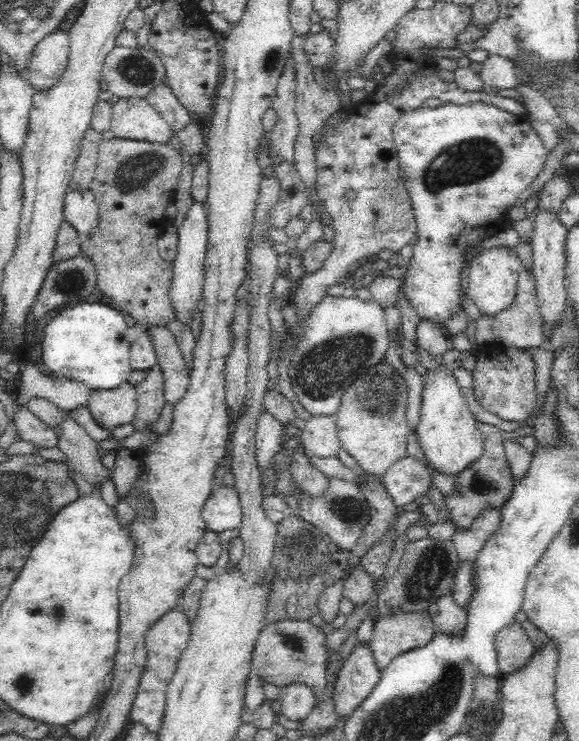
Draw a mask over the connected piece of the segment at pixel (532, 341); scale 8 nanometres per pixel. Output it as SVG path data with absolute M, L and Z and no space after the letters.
M523 268L517 280L514 302L496 313L492 330L497 343L504 348L528 348L546 345L541 333L543 323L538 303L537 287L531 269Z

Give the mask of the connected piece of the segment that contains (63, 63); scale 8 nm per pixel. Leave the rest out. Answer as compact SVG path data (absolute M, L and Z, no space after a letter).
M58 30L41 41L28 64L29 82L38 92L55 86L68 69L70 36Z

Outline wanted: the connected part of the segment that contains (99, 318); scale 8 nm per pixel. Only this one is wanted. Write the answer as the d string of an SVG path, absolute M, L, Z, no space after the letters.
M100 302L71 303L52 317L45 326L42 338L42 358L46 368L56 376L72 378L86 384L89 390L108 390L128 381L132 367L129 361L129 348L132 336L130 327L118 309Z

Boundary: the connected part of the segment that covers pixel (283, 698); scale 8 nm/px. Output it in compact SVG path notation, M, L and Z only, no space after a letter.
M302 681L281 686L278 700L282 714L294 722L303 721L315 708L312 689Z

